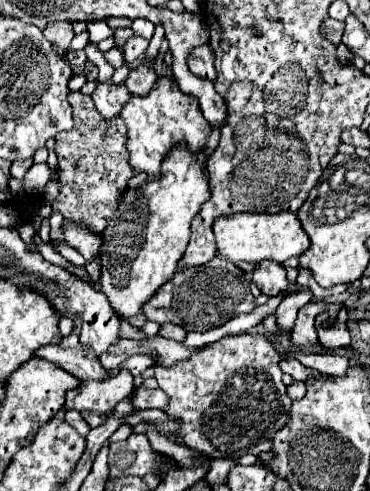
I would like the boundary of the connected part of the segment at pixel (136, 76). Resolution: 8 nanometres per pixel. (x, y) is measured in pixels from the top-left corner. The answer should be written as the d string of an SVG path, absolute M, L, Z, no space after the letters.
M138 65L138 67L132 67L128 79L124 81L124 85L128 87L128 91L132 95L148 95L152 91L152 87L156 85L158 81L158 75L154 73L152 67L148 65Z

